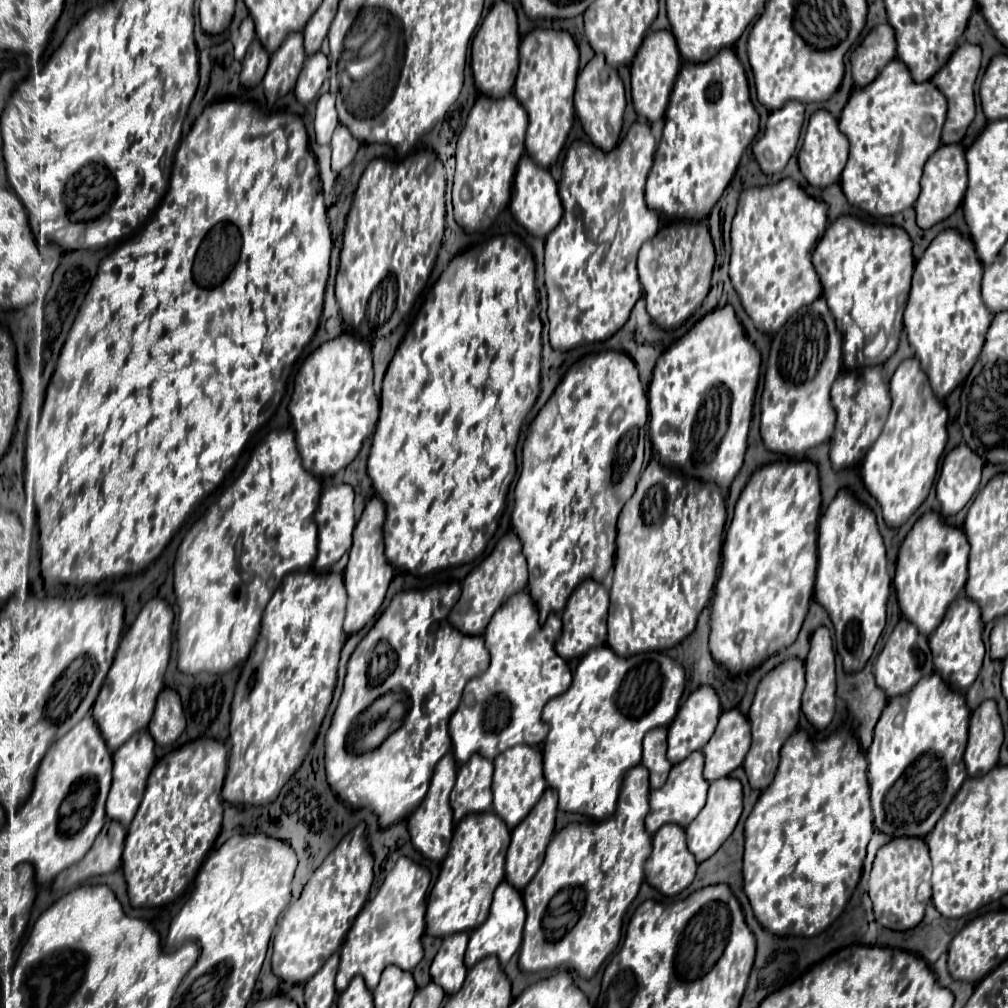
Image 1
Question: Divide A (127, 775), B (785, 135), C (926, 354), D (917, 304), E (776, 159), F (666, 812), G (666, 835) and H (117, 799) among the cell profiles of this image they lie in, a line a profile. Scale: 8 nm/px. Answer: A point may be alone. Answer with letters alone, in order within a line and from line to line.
A H
B E
C D
F
G

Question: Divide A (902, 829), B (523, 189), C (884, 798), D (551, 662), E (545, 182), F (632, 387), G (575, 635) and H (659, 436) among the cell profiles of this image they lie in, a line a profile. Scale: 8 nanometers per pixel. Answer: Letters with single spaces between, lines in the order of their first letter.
A C
B E
D
F
G
H

